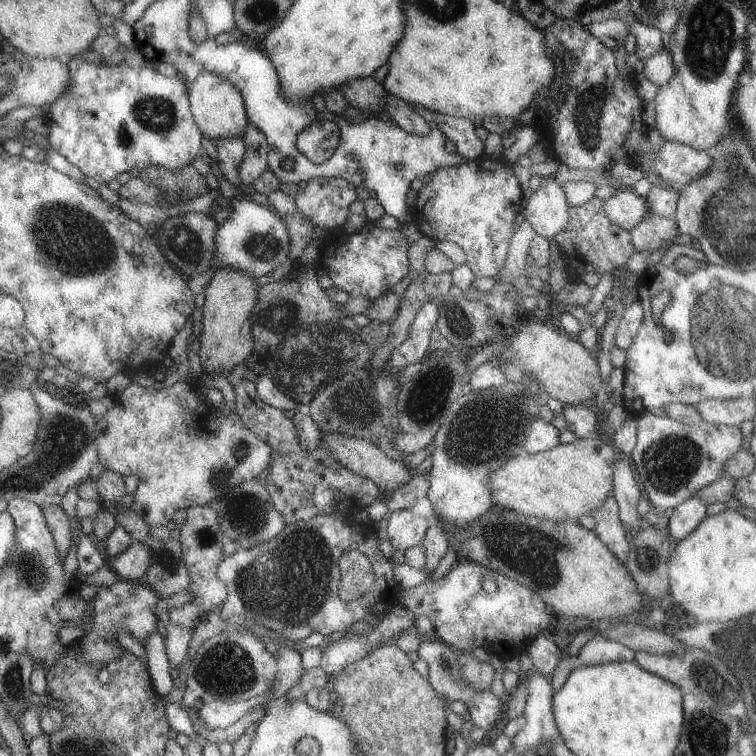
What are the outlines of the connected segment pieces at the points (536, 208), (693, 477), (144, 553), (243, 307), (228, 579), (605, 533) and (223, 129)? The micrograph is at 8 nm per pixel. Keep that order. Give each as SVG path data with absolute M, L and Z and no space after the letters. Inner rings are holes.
M554 176L545 179L530 200L524 201L522 214L536 235L549 239L568 223L570 207L564 190L556 184Z
M641 412L635 448L629 455L644 498L660 514L668 514L676 506L694 497L696 490L724 477L724 464L741 450L744 440L741 428L703 421L689 425L668 416Z
M133 541L124 552L114 557L112 570L122 580L142 580L150 566L150 548L142 542Z
M219 268L212 281L204 288L204 306L198 311L203 330L195 341L194 348L200 358L202 370L209 377L222 376L244 364L253 353L253 340L250 330L252 310L256 306L258 282L244 272L232 268Z
M318 514L310 520L286 524L270 542L246 550L238 548L217 565L216 578L228 588L228 597L221 609L222 621L242 615L246 617L244 627L249 619L254 620L276 635L282 634L288 642L305 640L316 632L324 637L348 636L356 622L378 608L382 594L388 590L388 580L384 575L392 573L393 563L384 557L379 546L379 539L366 534L359 523L348 526L334 515ZM349 551L364 554L377 568L371 590L354 602L342 601L338 596L341 571L337 563L340 556Z
M610 494L600 508L590 512L596 522L593 532L598 539L620 560L625 564L630 550L630 536L626 534L626 528L620 520L620 510L614 494Z
M208 70L208 72L202 72L194 82L188 85L188 88L189 108L202 134L206 134L213 141L223 137L243 137L244 130L248 126L246 106L240 90L232 84L232 80L224 78L224 74L220 76Z

